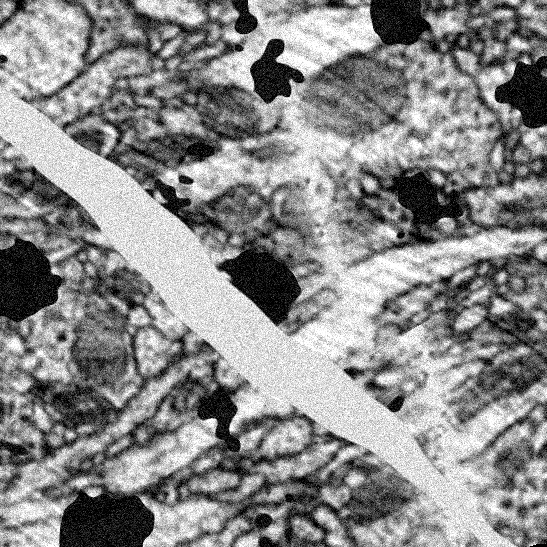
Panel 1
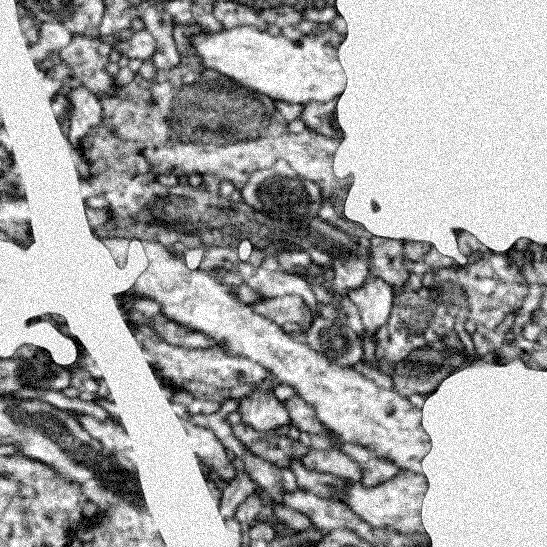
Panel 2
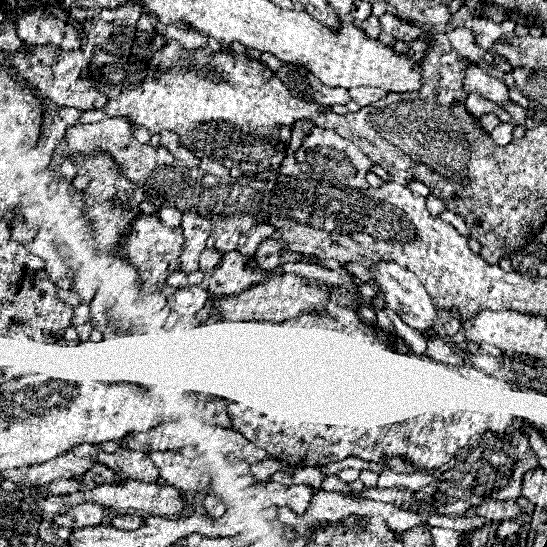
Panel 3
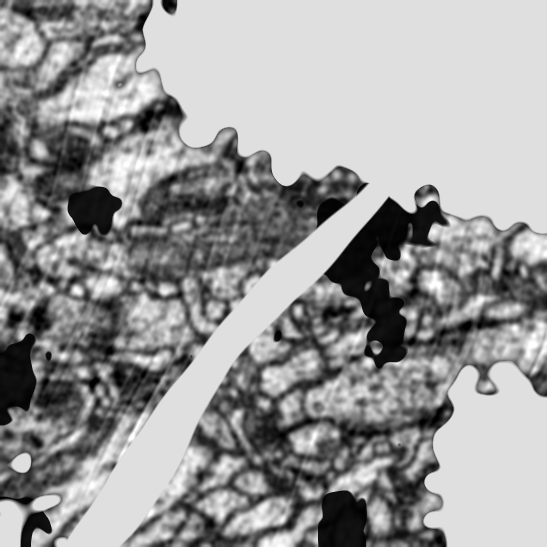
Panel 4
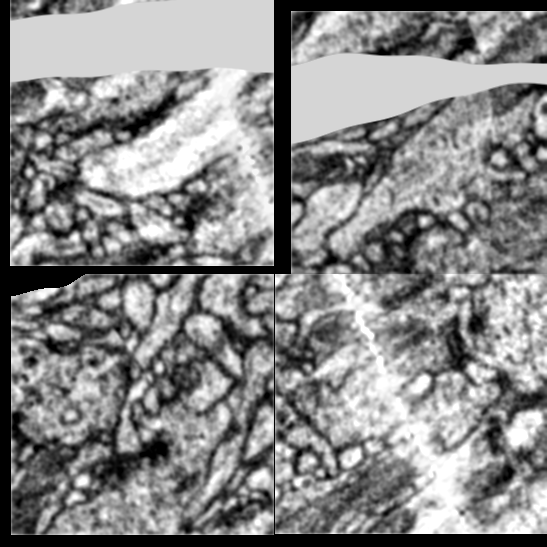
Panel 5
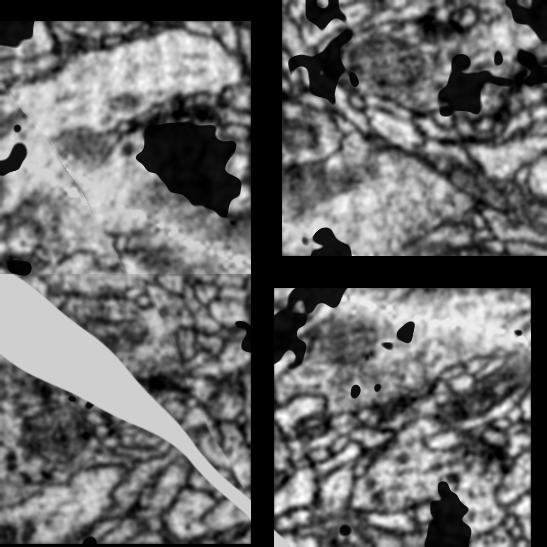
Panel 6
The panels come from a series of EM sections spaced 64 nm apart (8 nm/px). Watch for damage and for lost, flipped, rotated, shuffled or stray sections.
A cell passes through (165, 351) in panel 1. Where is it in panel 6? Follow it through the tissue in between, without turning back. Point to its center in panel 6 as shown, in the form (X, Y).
(135, 343)

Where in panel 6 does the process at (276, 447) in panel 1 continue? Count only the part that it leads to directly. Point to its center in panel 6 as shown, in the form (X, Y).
(304, 418)

